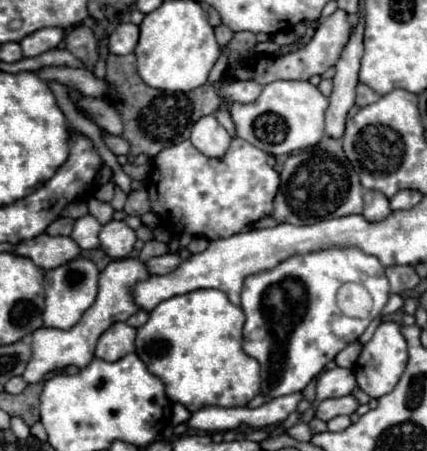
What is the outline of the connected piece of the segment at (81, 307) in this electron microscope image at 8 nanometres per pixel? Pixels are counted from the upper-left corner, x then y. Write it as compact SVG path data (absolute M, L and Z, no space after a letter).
M77 257L61 267L55 267L45 273L45 311L43 311L43 323L45 327L55 329L71 329L81 315L93 305L97 297L97 279L99 269L91 259Z

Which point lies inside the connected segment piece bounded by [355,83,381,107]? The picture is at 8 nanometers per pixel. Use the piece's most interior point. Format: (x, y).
(365, 96)

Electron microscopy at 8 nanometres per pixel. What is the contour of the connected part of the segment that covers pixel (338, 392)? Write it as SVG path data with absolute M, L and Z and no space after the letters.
M333 367L323 371L317 377L317 387L315 387L315 399L323 401L329 397L343 397L349 395L357 387L355 375L351 369L343 367Z

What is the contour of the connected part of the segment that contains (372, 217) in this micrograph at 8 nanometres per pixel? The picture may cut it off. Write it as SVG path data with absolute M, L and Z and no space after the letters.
M365 189L363 199L365 199L363 215L365 215L367 221L381 221L381 219L385 219L391 213L389 199L381 191L367 191Z

